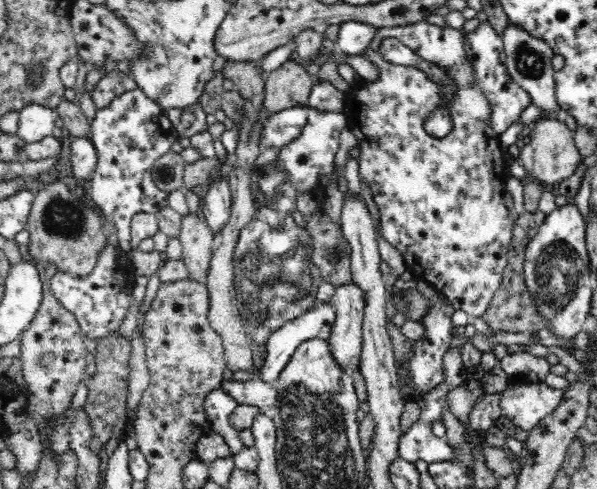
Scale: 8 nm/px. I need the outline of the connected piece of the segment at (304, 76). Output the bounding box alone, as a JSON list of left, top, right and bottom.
[261,59,312,114]

